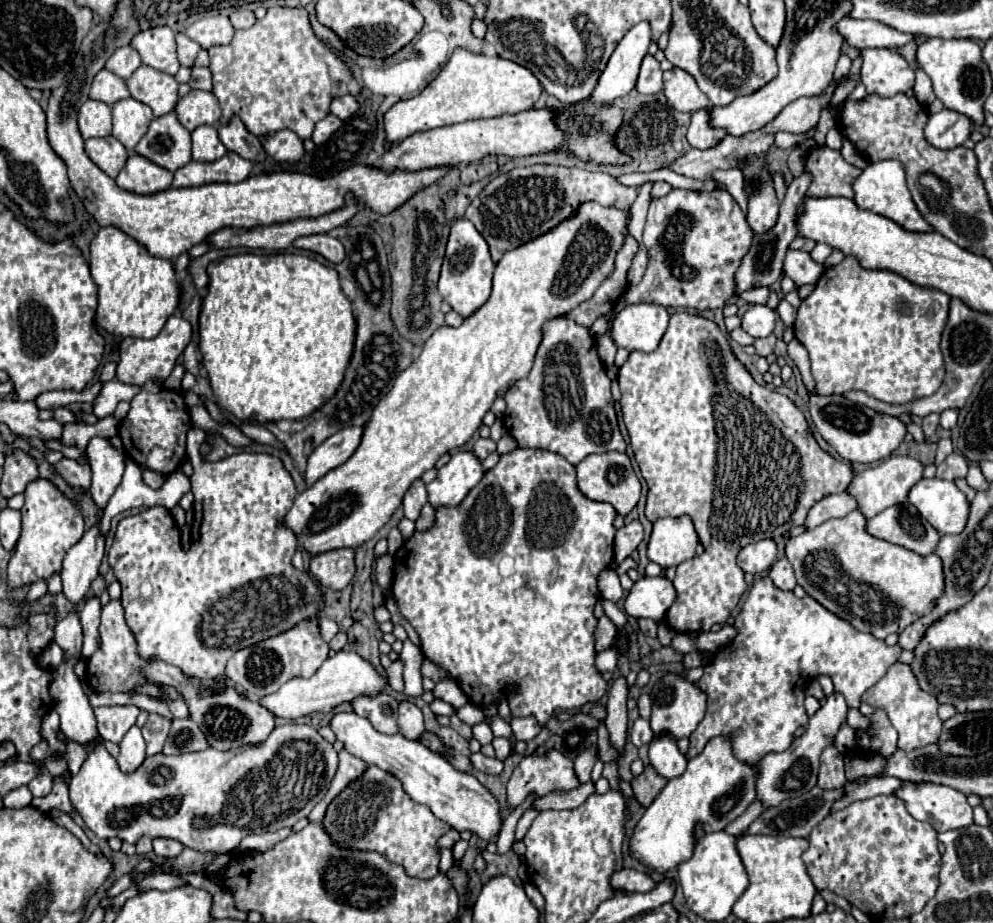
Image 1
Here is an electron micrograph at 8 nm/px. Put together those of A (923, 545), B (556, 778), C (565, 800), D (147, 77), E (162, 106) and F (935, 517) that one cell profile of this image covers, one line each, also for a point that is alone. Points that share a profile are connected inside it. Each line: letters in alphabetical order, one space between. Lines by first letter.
A
B
C
D E
F

